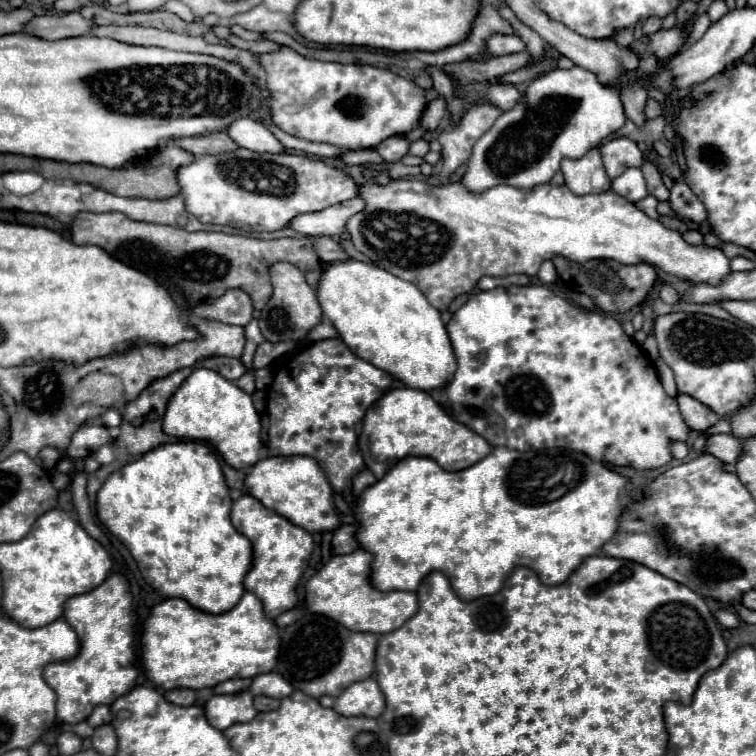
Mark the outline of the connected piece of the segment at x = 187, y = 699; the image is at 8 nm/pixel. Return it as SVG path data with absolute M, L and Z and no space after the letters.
M175 689L175 691L167 691L165 699L171 701L171 703L175 703L175 705L189 707L189 705L193 705L197 701L197 695L191 689Z

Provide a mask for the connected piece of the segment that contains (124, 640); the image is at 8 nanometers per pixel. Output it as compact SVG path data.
M113 573L93 591L67 599L63 617L79 635L81 651L69 661L47 665L43 677L57 693L57 721L79 723L85 719L85 713L89 717L97 705L111 705L119 695L125 695L137 679L133 665L135 611L127 577Z

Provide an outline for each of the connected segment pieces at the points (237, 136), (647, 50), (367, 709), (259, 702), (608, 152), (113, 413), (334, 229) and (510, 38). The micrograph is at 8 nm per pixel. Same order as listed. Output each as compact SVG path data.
M251 117L235 119L227 129L227 135L245 149L257 151L257 153L281 153L283 145L267 131L261 123L257 123Z
M679 27L659 29L653 35L645 35L643 39L635 39L629 45L629 51L635 53L637 57L653 55L659 61L667 61L679 51L679 47L683 43L685 43L685 29L679 29Z
M369 677L347 687L347 691L343 691L343 695L335 699L333 709L347 717L355 717L355 715L379 717L385 709L385 699L383 693L379 691L377 681Z
M263 695L255 697L255 709L257 709L257 711L273 711L273 709L277 709L277 707L279 707L279 701L277 701L277 699L263 697Z
M611 139L609 143L601 145L599 151L611 179L619 177L629 167L641 167L643 163L643 153L631 139Z
M107 409L105 415L101 417L101 423L103 423L105 427L117 427L117 425L121 423L121 419L123 419L123 415L121 415L119 409Z
M355 197L331 207L325 207L323 211L315 211L315 213L303 213L297 215L295 219L291 219L289 229L307 235L307 237L321 237L321 235L341 235L345 231L345 223L351 215L359 213L365 207L365 203Z
M491 35L485 43L485 53L491 57L525 51L525 43L517 35Z

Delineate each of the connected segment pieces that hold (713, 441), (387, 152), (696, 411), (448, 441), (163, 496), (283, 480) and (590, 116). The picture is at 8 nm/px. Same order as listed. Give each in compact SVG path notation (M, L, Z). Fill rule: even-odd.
M711 435L711 437L707 437L705 453L715 455L723 463L737 463L741 451L743 451L741 439L737 439L733 435Z
M389 137L387 141L383 141L379 147L375 147L379 151L379 155L385 159L385 163L393 163L393 161L401 161L407 151L409 151L409 141L405 137Z
M679 393L677 403L679 403L679 411L681 411L685 423L689 425L689 429L693 429L697 433L703 433L707 427L711 427L719 421L719 415L715 415L707 405L699 403L691 395Z
M397 387L389 389L383 397L379 397L363 417L363 431L361 431L361 453L365 465L377 479L383 475L403 457L421 455L435 459L445 471L461 471L491 453L491 445L469 431L465 425L455 423L451 417L445 415L443 407L427 393L411 387Z
M177 441L177 443L165 443L165 445L159 445L157 449L141 455L139 459L123 465L121 469L117 469L115 473L111 473L107 477L107 481L103 483L103 487L99 489L97 493L97 515L99 519L109 527L109 531L119 537L123 541L123 545L131 551L131 555L135 557L137 561L137 567L143 575L143 579L159 589L163 595L167 597L181 597L185 601L189 601L195 609L199 611L205 611L205 613L225 613L229 611L231 607L235 607L235 603L239 603L241 595L245 593L245 587L243 587L243 579L245 575L249 573L251 569L251 563L253 563L253 547L251 547L251 541L241 535L233 523L231 523L231 497L229 497L229 487L225 483L225 477L223 477L223 471L221 471L221 465L217 461L217 455L213 453L213 449L205 443L199 443L199 441Z
M265 457L251 467L245 479L245 491L257 497L265 507L283 515L291 523L303 527L309 533L335 531L341 527L335 511L333 489L325 477L317 459L311 457Z
M583 67L553 69L529 83L523 99L475 143L461 183L477 193L499 183L519 189L549 183L559 171L561 159L583 157L601 139L621 129L625 121L619 85L605 87Z

